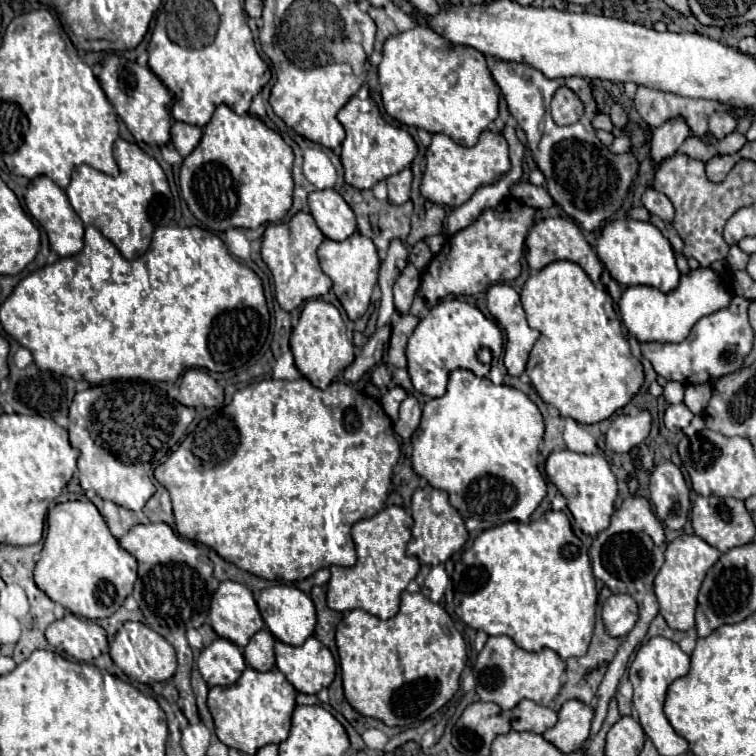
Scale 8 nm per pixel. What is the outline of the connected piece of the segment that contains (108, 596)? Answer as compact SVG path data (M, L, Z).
M65 502L49 510L47 538L35 566L35 584L53 602L81 618L107 618L133 592L135 578L137 560L119 546L93 502Z

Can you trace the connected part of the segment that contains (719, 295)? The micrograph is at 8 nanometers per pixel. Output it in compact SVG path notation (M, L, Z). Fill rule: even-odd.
M697 268L697 270L689 270L687 274L681 274L679 286L671 292L661 292L653 286L629 286L625 288L621 300L619 300L619 314L623 320L623 326L629 330L629 334L633 334L639 342L683 342L689 334L689 330L693 328L693 324L707 314L713 314L717 310L723 310L729 306L731 302L731 292L729 292L729 274L719 274L713 268Z

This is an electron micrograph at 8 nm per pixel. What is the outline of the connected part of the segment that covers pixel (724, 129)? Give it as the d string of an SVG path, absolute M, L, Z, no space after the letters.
M727 110L715 112L715 114L711 114L711 118L709 118L709 132L711 132L717 140L721 140L721 138L725 138L727 134L731 134L731 132L735 130L735 126L737 126L737 120L735 120L735 116L733 116L731 112L727 112Z

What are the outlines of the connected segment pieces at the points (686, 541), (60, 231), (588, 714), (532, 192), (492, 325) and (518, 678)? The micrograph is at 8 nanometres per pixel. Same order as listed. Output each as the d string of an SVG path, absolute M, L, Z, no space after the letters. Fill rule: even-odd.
M683 534L675 538L665 550L665 564L661 566L655 578L655 596L659 602L659 612L673 630L687 632L695 628L695 608L697 608L697 594L707 570L719 560L721 552L707 544L703 538L695 534Z
M47 176L33 178L27 190L29 190L27 196L25 196L27 210L47 232L49 242L51 242L51 250L57 252L61 258L71 256L71 254L79 254L79 250L83 248L85 226L83 226L81 218L75 214L75 210L71 208L69 200L67 200L67 194L55 182L51 182Z
M567 700L559 710L559 720L553 728L549 728L543 738L555 744L563 754L571 754L579 750L591 730L591 720L595 710L579 700Z
M517 182L517 184L511 188L511 194L513 194L517 200L521 200L521 202L525 202L525 204L537 208L537 210L539 210L539 208L551 208L551 206L553 206L553 198L547 194L547 188L535 186L535 184L531 184L531 182Z
M455 298L441 300L429 310L425 318L419 320L407 344L407 372L413 380L415 390L429 398L443 396L449 372L455 368L471 370L475 376L483 378L489 372L489 364L483 364L477 358L477 352L481 348L489 348L491 354L501 352L503 332L499 330L497 322L485 318L477 306L471 306L467 302Z
M489 636L485 648L477 656L473 672L477 676L477 694L483 702L495 702L503 710L515 708L523 698L549 706L561 690L565 662L549 648L541 652L525 652L517 648L509 636Z

